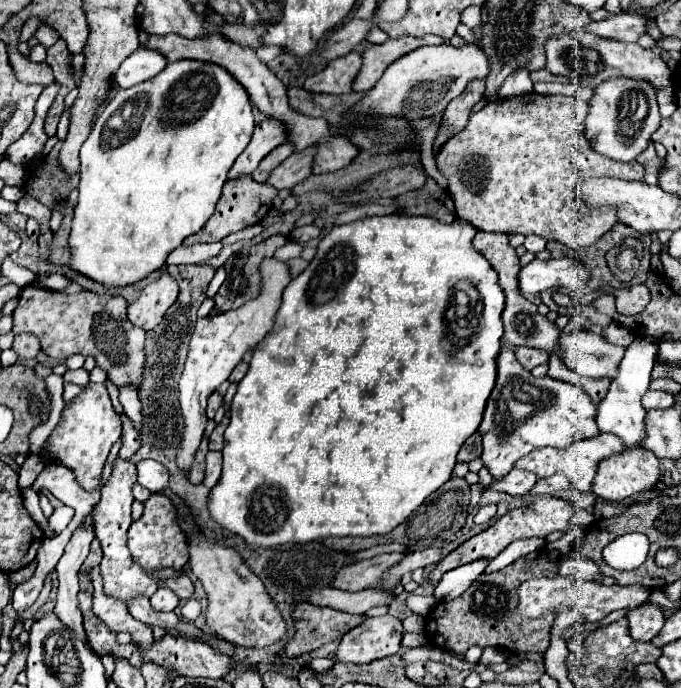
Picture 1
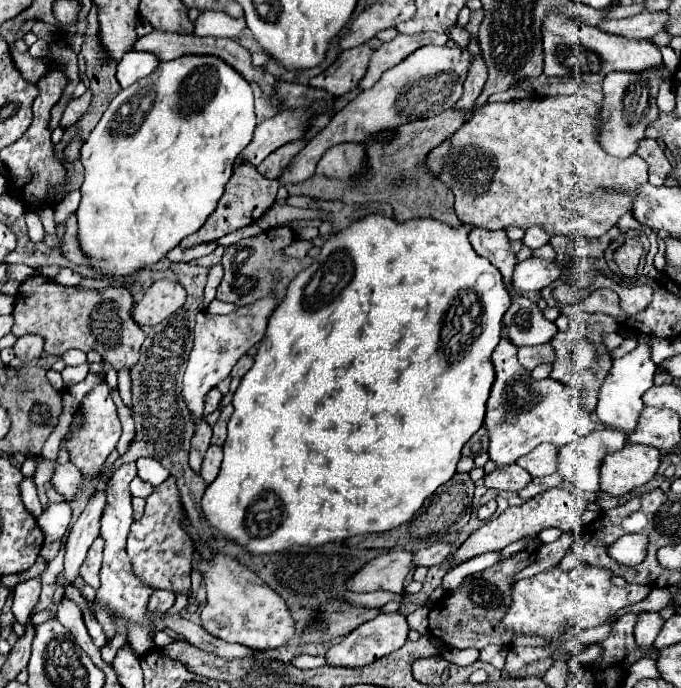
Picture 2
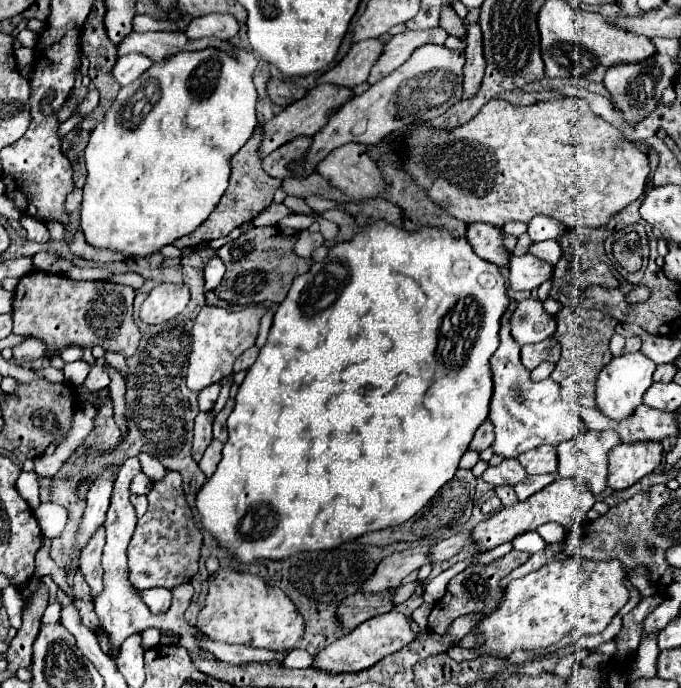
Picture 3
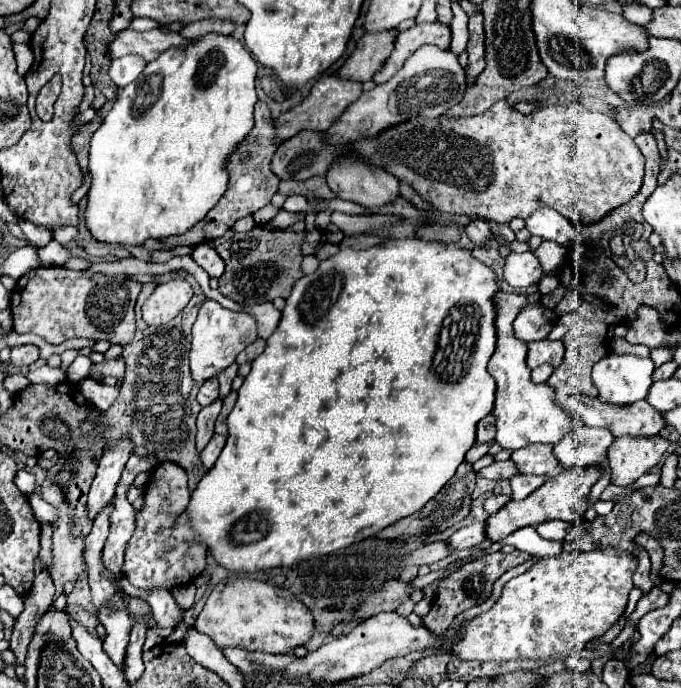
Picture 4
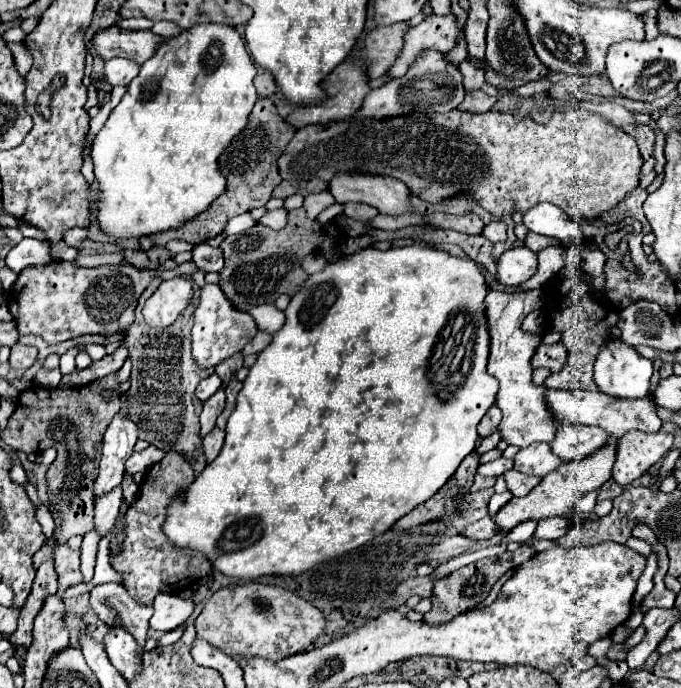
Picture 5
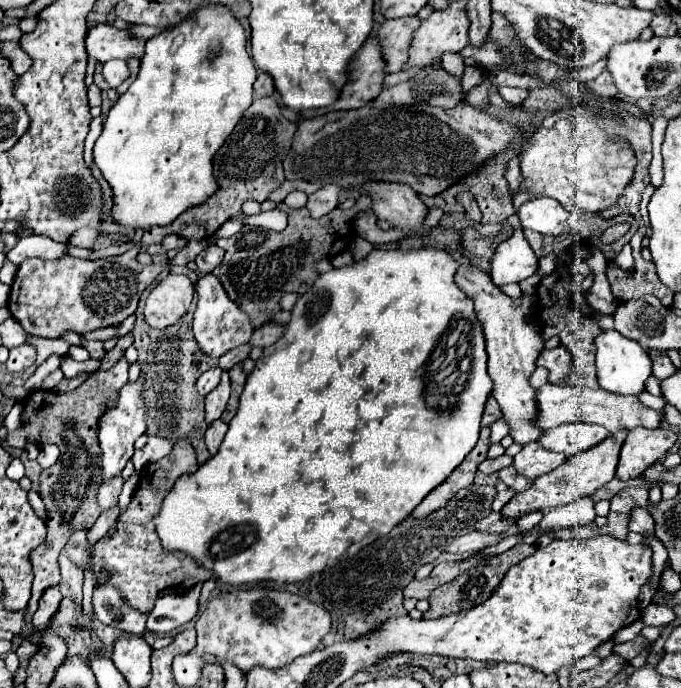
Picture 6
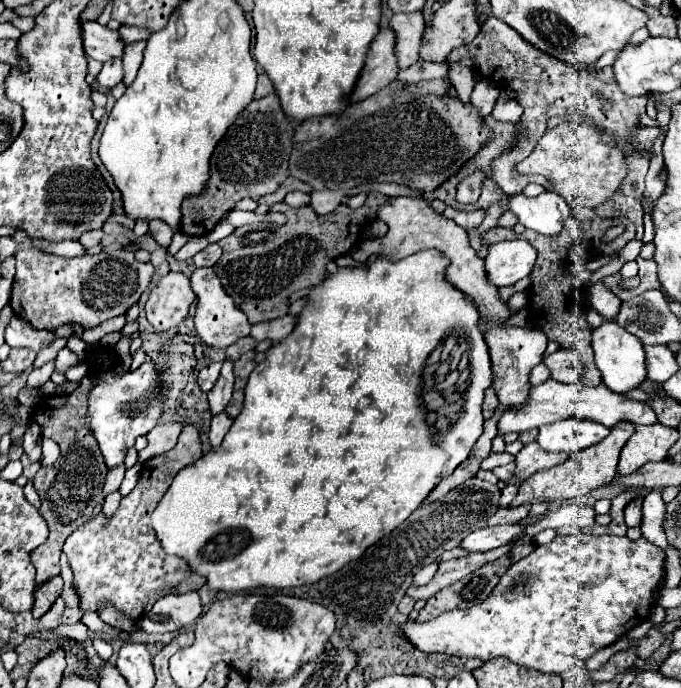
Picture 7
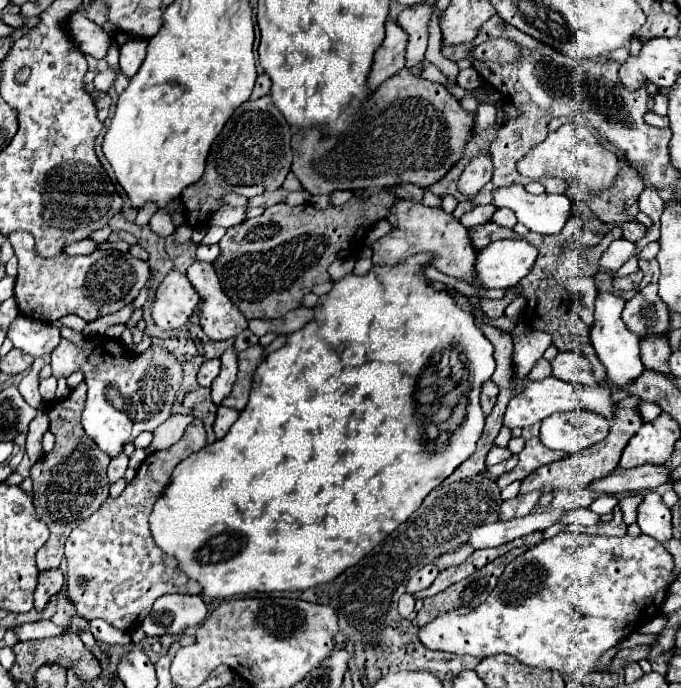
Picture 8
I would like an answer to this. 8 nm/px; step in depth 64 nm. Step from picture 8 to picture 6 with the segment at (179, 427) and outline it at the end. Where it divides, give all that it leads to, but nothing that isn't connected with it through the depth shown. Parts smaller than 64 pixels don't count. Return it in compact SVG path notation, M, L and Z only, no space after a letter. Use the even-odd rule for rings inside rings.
M160 436L148 438L148 444L146 444L142 450L136 450L136 452L132 454L134 470L142 470L146 464L164 458L170 450L172 450L172 440L160 438Z

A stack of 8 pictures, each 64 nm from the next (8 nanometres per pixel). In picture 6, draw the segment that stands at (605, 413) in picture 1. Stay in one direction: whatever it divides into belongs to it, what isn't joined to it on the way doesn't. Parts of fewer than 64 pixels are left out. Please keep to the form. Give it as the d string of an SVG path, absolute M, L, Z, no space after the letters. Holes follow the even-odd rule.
M608 330L602 332L600 338L596 338L596 374L600 388L614 394L638 396L640 392L644 392L644 382L652 374L652 360L638 342L624 338L616 330Z

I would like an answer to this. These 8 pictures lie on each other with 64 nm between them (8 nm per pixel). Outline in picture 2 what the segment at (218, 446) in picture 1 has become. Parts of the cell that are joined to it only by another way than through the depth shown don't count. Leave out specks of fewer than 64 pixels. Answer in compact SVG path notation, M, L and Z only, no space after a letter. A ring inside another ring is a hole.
M228 404L222 412L220 412L220 418L218 418L218 422L214 424L214 434L212 434L212 444L214 446L222 446L224 444L224 440L226 440L226 424L228 424L228 420L230 420L230 414L232 414L232 406Z

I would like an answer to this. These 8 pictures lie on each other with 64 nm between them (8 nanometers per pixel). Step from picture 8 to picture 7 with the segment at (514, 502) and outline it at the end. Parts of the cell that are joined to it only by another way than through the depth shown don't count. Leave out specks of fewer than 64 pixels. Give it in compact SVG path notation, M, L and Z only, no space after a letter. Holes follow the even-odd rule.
M518 506L518 510L512 508L500 508L496 514L488 518L488 526L502 526L502 524L516 524L528 516L530 506Z

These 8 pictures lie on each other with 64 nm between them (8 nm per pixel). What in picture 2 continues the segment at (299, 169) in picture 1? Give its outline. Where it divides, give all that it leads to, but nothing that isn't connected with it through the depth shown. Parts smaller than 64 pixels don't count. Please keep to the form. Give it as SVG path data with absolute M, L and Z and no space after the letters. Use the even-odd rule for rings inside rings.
M424 46L412 52L400 64L386 70L373 87L364 90L356 96L356 100L350 100L342 110L338 110L334 118L328 122L328 126L320 134L316 134L316 138L310 140L292 158L292 162L282 170L282 174L276 180L280 182L280 186L300 184L314 174L314 166L328 146L334 146L340 142L362 144L380 130L396 128L420 118L430 118L440 114L442 110L452 108L454 102L462 96L462 84L468 76L470 64L472 64L472 54L468 52L468 48ZM406 86L410 86L410 100L398 100Z

